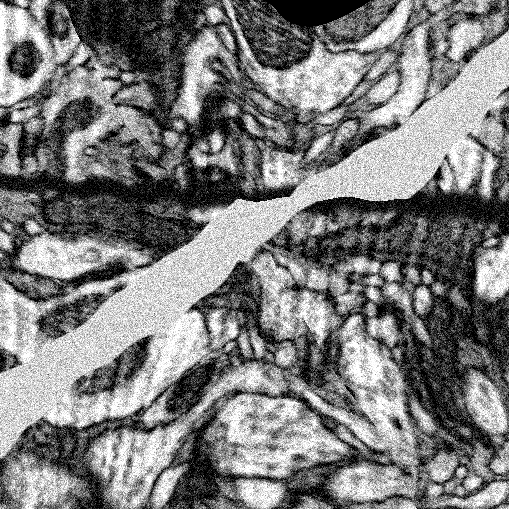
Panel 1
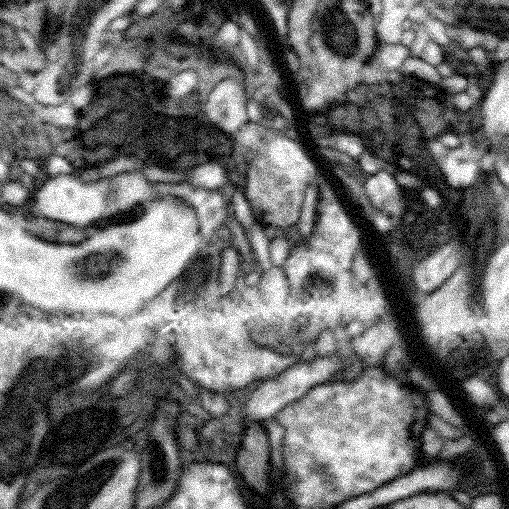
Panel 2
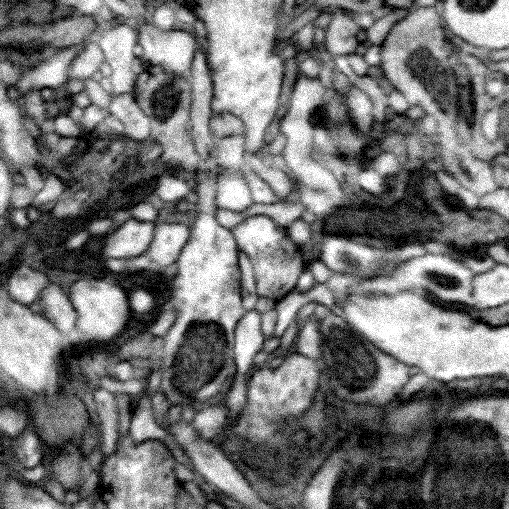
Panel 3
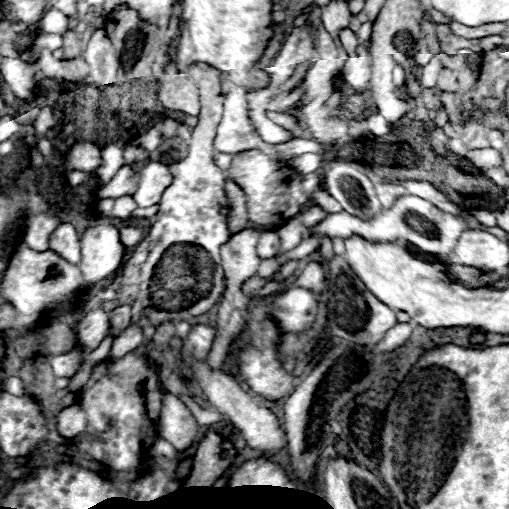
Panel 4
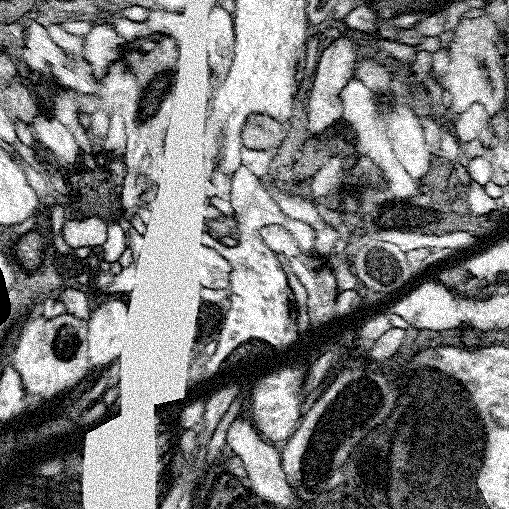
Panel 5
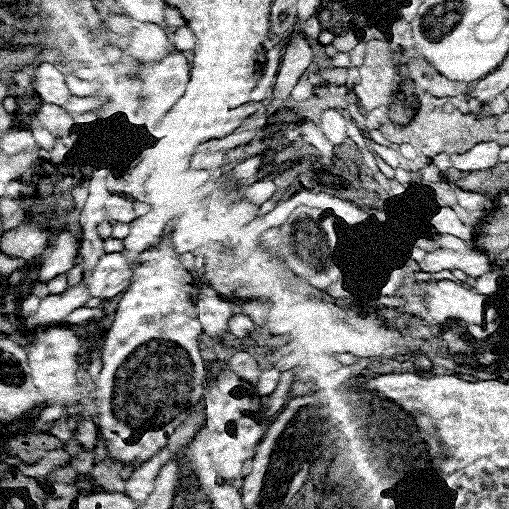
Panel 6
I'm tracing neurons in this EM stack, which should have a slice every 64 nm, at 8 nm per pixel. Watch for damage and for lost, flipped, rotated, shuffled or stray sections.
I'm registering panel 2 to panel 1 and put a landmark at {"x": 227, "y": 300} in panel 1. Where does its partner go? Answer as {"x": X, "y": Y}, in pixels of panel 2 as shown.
{"x": 211, "y": 176}

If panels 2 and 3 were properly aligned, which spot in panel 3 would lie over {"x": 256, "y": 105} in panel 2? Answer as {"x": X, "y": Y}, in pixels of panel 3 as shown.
{"x": 291, "y": 189}

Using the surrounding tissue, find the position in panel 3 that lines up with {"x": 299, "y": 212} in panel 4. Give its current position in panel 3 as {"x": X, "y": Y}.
{"x": 293, "y": 287}

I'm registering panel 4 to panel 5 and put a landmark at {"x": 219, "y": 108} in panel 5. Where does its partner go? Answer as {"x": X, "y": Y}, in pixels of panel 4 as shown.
{"x": 163, "y": 64}

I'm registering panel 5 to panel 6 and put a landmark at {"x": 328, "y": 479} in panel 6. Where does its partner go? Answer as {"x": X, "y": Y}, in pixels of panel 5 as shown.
{"x": 378, "y": 462}

